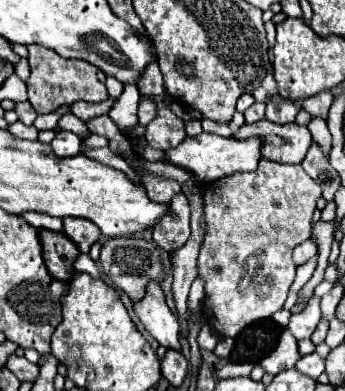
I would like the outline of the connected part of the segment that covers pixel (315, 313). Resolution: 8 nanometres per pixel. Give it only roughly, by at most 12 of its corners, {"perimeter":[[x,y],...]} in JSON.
{"perimeter":[[319,298],[301,314],[287,328],[297,340],[309,338],[321,318]]}

